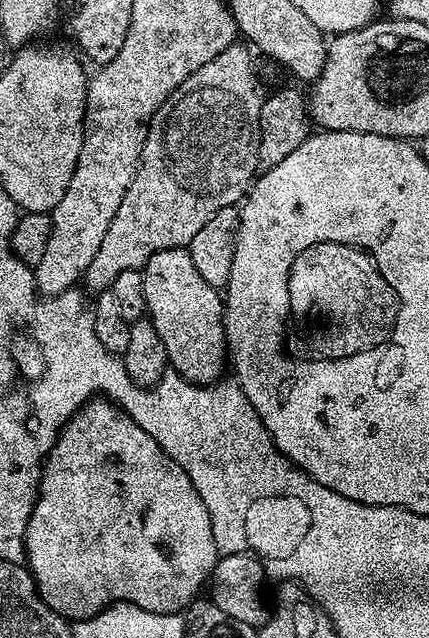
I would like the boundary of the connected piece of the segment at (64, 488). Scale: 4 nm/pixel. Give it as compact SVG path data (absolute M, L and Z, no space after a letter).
M93 401L77 412L61 429L53 448L45 459L40 470L41 488L37 490L37 503L33 506L31 517L25 530L25 559L27 570L37 585L37 591L42 601L56 615L62 615L67 621L80 621L98 615L111 603L134 603L156 615L172 615L181 613L188 608L194 599L198 598L201 586L210 582L213 567L217 564L219 552L215 545L215 533L211 529L211 517L207 513L207 505L203 505L203 497L195 489L191 477L163 453L163 449L143 429L139 429L136 421L121 410L112 401Z

